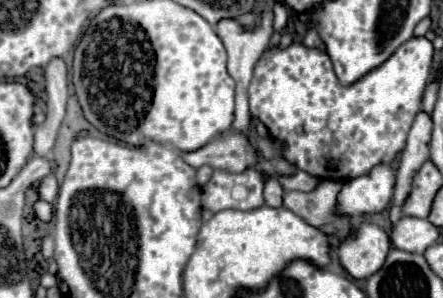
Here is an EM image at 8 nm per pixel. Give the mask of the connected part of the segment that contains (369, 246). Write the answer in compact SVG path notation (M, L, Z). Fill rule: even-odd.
M361 224L355 238L347 238L339 244L337 256L341 266L353 278L369 278L377 272L391 250L391 238L377 224Z

